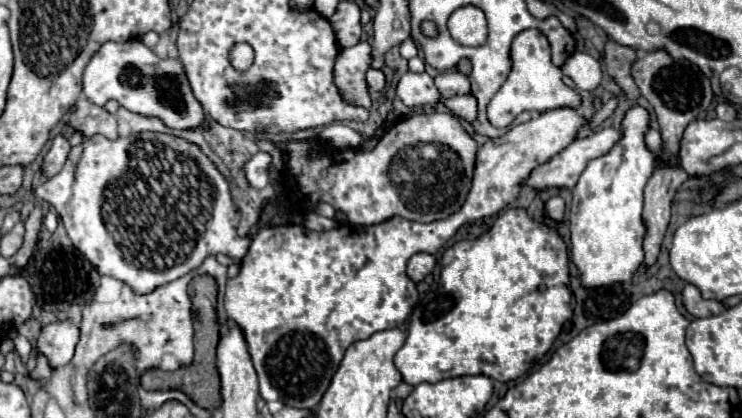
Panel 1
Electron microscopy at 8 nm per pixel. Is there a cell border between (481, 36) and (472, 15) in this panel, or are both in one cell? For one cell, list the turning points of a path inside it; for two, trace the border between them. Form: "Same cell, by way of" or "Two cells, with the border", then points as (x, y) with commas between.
Same cell, by way of (472, 24)

